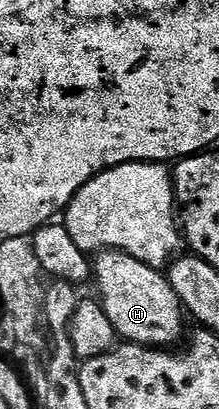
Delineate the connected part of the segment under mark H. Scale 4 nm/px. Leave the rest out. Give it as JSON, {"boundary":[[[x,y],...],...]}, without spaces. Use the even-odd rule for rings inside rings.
{"boundary":[[[101,251],[93,259],[93,281],[99,285],[98,298],[109,321],[113,321],[113,329],[120,340],[156,349],[171,349],[178,344],[175,342],[183,335],[185,312],[177,293],[160,268],[145,265],[145,261],[137,261],[137,257],[129,257],[124,251]]]}

